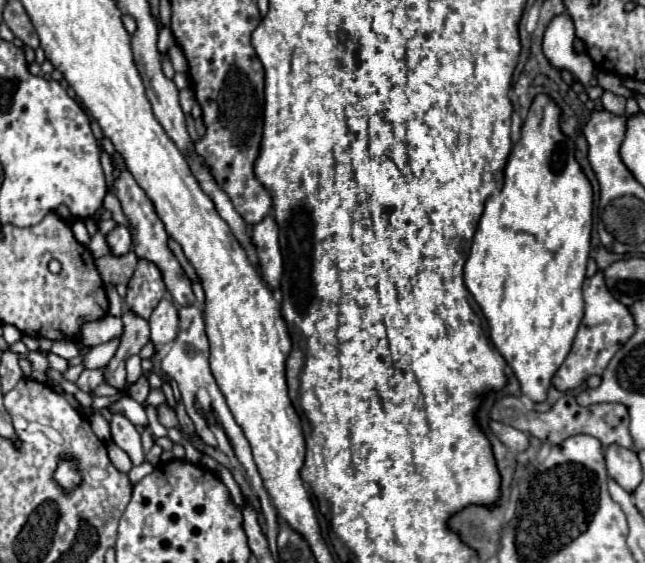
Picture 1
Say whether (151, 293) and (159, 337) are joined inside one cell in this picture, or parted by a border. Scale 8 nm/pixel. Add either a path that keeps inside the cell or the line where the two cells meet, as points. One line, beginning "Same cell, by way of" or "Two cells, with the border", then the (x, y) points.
Two cells, with the border (148, 319), (150, 319), (150, 316), (152, 315), (154, 308), (156, 308), (156, 306), (165, 297), (168, 297)

